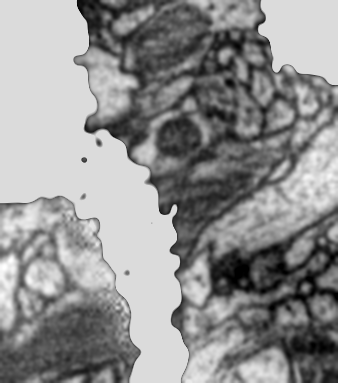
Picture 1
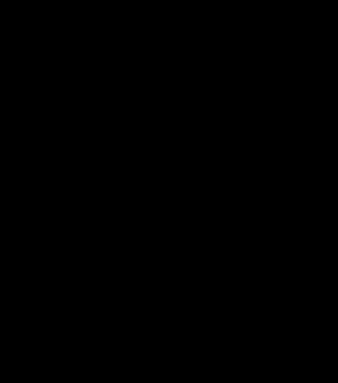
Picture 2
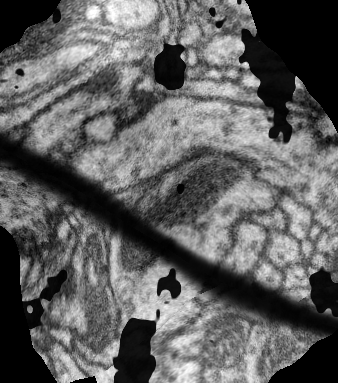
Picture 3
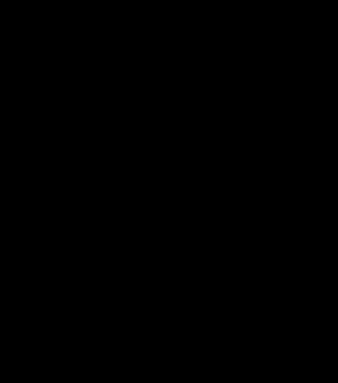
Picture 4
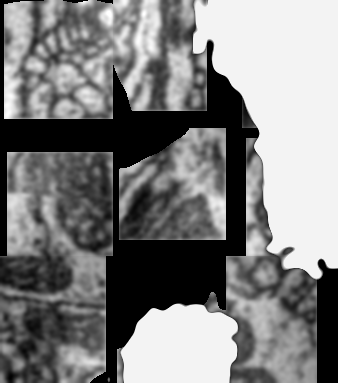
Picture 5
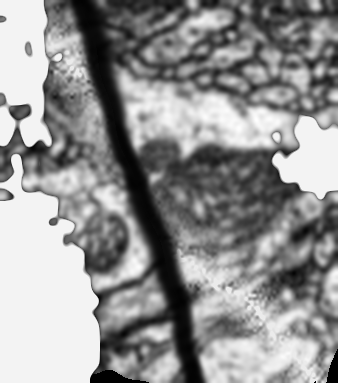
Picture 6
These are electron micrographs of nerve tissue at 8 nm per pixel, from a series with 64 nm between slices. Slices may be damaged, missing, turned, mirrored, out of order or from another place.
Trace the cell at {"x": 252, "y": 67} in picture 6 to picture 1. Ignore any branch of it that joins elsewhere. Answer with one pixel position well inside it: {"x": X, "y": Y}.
{"x": 261, "y": 89}

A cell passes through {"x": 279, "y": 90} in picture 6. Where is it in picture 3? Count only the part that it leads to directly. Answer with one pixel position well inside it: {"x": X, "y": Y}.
{"x": 249, "y": 240}

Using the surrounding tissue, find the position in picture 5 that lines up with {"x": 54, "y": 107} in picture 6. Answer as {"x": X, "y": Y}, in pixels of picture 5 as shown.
{"x": 59, "y": 339}

